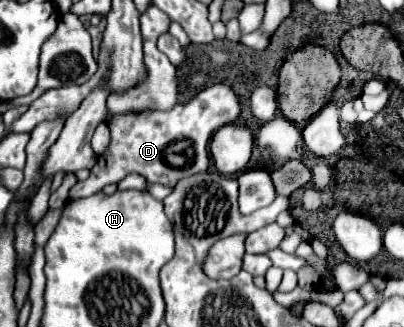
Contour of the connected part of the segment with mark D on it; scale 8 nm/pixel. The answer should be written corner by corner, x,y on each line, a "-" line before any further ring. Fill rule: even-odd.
213,84
201,90
191,102
177,104
173,110
145,110
139,114
123,114
107,118
111,128
109,150
97,158
91,176
85,182
77,182
69,198
81,198
95,194
105,184
117,184
127,174
139,174
149,178
149,182
161,182
165,186
175,186
179,180
193,174
205,172
209,166
209,140
211,134
225,122
239,120
239,100
229,86
-
225,104
225,106
217,106

